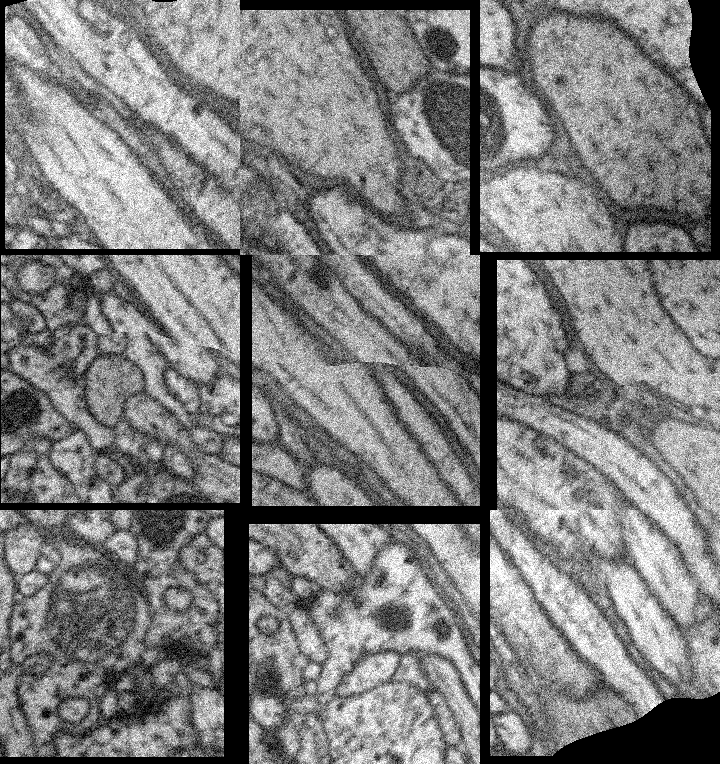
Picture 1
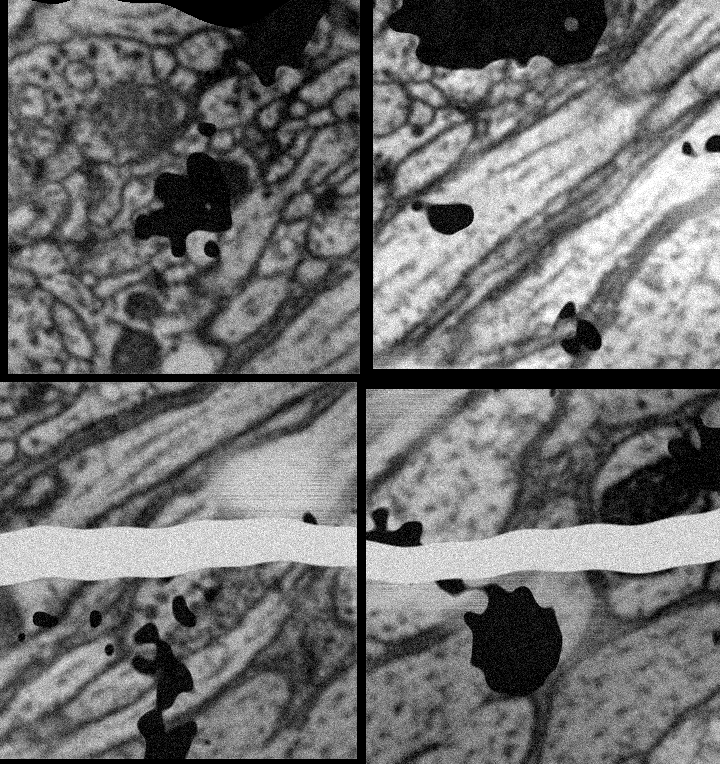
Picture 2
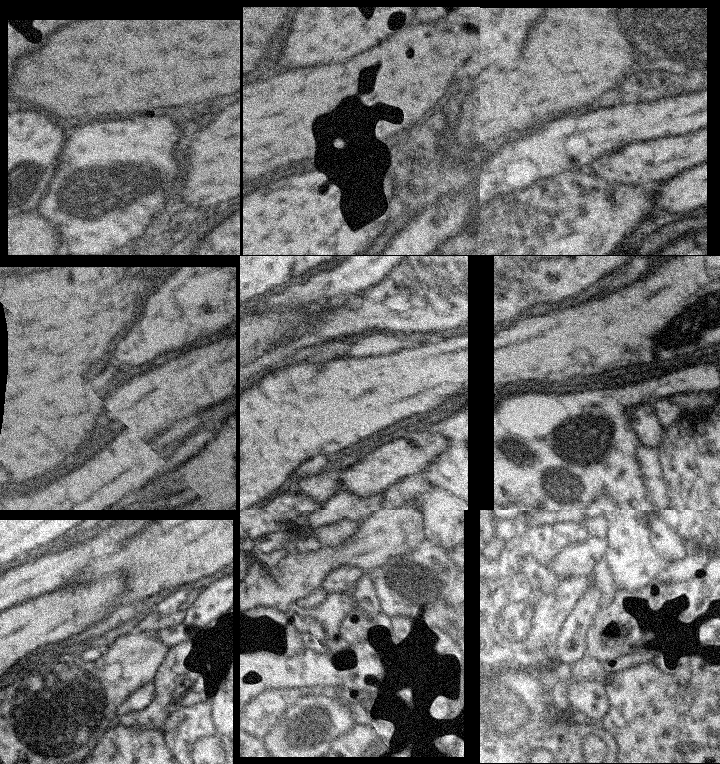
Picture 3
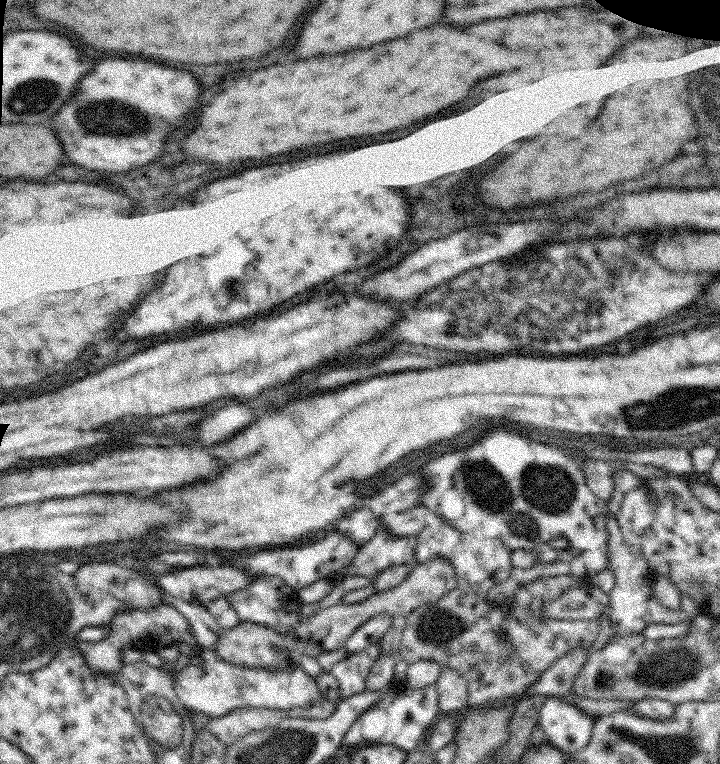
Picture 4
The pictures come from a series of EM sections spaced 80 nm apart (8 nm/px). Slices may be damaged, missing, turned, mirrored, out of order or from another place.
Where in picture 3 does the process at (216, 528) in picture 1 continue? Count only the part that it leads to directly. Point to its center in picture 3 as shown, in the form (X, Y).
(447, 511)

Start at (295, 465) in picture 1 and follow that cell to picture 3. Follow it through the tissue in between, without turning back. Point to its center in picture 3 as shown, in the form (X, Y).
(344, 509)

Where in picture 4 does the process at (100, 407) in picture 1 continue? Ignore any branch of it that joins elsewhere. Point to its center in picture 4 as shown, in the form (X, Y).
(252, 645)

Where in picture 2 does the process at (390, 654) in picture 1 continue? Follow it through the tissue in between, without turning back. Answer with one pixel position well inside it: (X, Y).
(78, 342)

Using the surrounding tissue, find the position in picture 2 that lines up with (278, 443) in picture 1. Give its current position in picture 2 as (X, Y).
(298, 262)

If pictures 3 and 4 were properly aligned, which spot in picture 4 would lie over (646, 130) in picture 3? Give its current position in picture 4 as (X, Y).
(691, 220)

